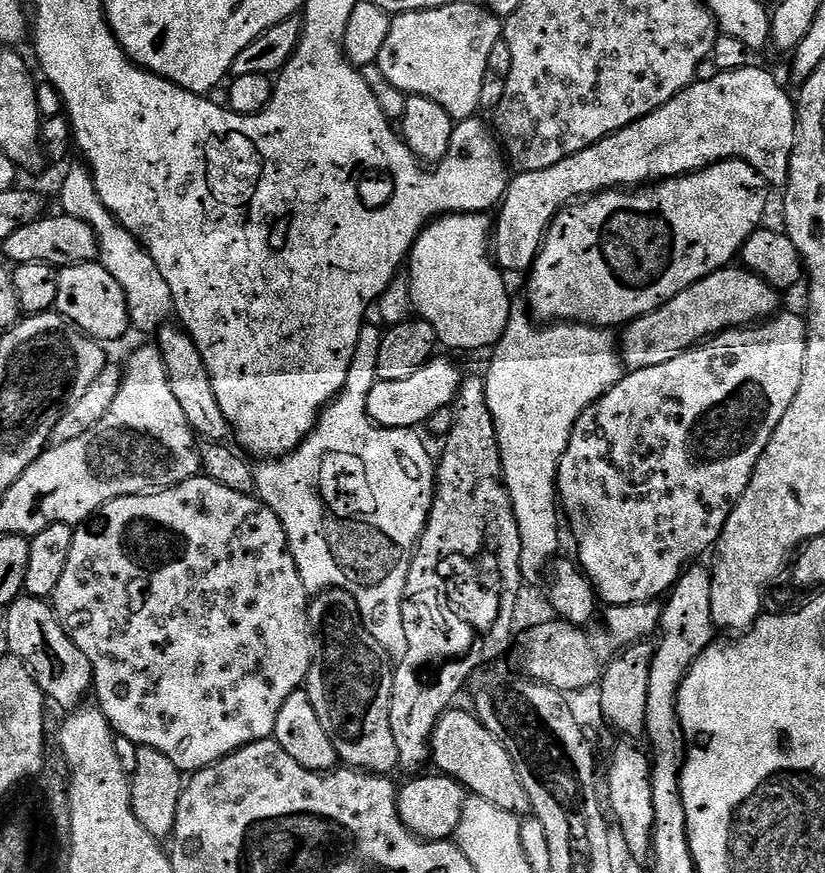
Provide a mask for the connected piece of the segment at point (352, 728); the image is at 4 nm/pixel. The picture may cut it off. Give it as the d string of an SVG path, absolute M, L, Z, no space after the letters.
M330 588L315 593L308 606L308 621L312 631L312 665L308 671L306 691L314 710L318 710L318 722L330 734L337 757L347 767L365 772L392 774L398 768L398 746L394 742L394 730L390 730L390 702L394 690L394 660L387 650L370 634L360 616L358 602L346 590Z

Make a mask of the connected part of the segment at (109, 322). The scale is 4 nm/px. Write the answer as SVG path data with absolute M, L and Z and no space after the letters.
M99 262L72 264L59 269L55 311L93 340L109 342L130 332L126 294L122 294L122 286L114 282L114 274L110 274L110 270L106 270Z

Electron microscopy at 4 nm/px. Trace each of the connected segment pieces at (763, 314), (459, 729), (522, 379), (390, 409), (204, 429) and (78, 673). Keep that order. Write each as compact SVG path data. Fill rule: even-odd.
M722 268L702 278L694 286L682 290L682 294L670 298L670 302L666 302L655 312L641 316L639 320L633 320L627 325L625 332L628 333L624 340L622 336L627 363L633 369L658 366L727 329L759 324L777 311L776 296L777 289L746 268Z
M449 710L441 714L432 726L430 760L437 773L457 780L473 797L490 802L513 814L532 812L532 803L516 772L516 764L510 758L506 746L482 726L471 711Z
M513 307L509 325L506 326L505 333L497 341L492 352L494 353L492 365L484 376L484 389L488 409L496 427L504 471L503 482L508 487L512 499L512 509L524 547L520 566L529 577L532 577L538 575L544 567L544 571L549 567L553 556L548 548L556 548L560 544L561 509L558 507L558 473L562 458L570 446L572 431L582 418L582 414L624 379L626 364L622 359L617 337L615 340L609 329L575 322L543 324L533 319L527 307L524 308Z
M440 359L429 360L426 366L422 366L422 370L410 374L410 378L402 378L402 382L377 380L366 402L366 410L373 424L380 428L416 430L427 425L430 417L438 414L438 410L449 407L456 399L462 372L459 372L450 361Z
M165 326L155 333L154 344L159 348L166 372L170 378L170 386L174 390L174 398L182 405L182 412L190 422L193 432L201 441L221 446L233 439L234 433L226 414L222 414L222 406L218 406L218 397L214 395L214 386L210 382L210 374L206 370L206 362L202 362L202 354L198 354L198 346L189 338L187 332L179 327Z
M21 598L8 605L6 615L6 638L8 650L11 655L27 666L32 672L32 677L44 691L45 697L52 700L63 710L79 705L85 699L84 695L93 691L92 667L74 646L74 642L66 634L62 622L56 616L56 609L44 598Z

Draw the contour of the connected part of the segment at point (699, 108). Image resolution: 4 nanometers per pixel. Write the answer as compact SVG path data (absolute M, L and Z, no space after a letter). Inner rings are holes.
M749 66L733 72L721 72L710 82L696 81L654 114L558 162L558 166L550 166L550 170L534 170L513 175L508 193L498 208L500 217L496 216L494 220L491 255L505 273L527 273L536 263L540 249L544 247L544 238L548 235L552 221L573 202L609 190L628 190L633 186L647 185L649 182L687 176L711 164L718 164L721 160L747 160L766 177L769 185L787 185L792 167L792 151L796 149L797 139L797 105L793 97L792 100L788 97L787 90L778 81L772 80L766 69Z

